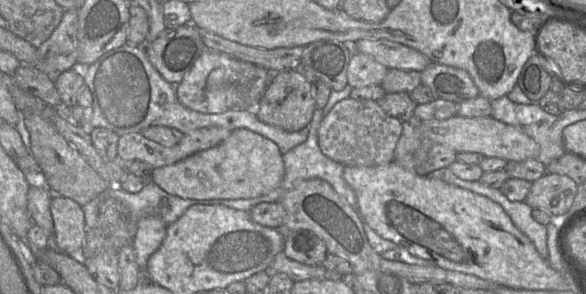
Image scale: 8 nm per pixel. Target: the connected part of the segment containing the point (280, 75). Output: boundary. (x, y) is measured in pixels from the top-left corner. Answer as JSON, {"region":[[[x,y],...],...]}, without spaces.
{"region":[[[287,69],[272,75],[255,112],[262,122],[294,132],[309,126],[315,109],[313,85],[295,70]]]}

